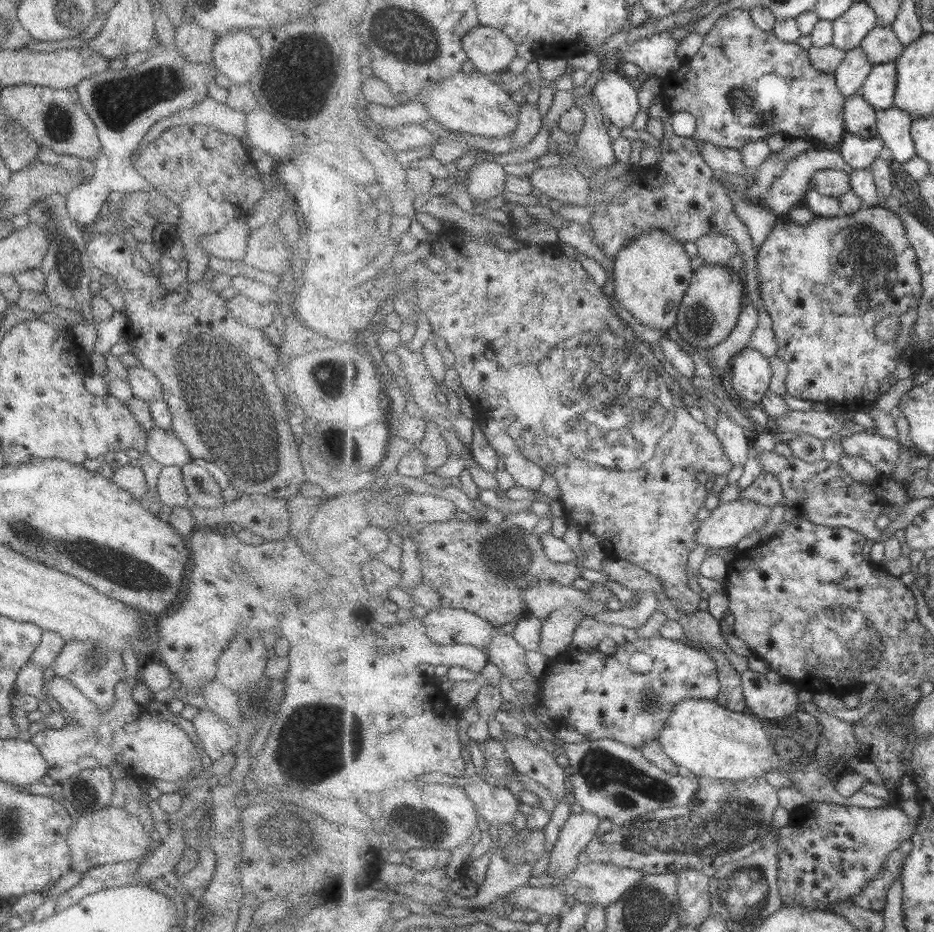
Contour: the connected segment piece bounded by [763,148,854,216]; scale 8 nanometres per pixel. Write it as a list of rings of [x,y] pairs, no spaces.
[[[813,148],[801,153],[787,162],[783,177],[779,177],[763,196],[766,200],[763,204],[778,216],[788,216],[797,201],[813,188],[811,182],[815,172],[834,169],[851,176],[854,170],[845,161],[839,149]]]

